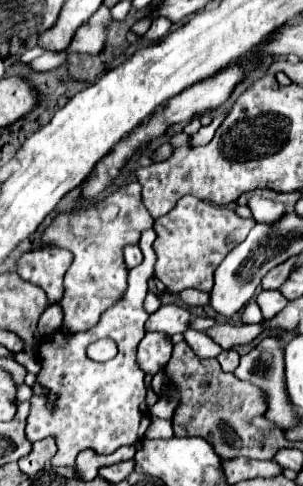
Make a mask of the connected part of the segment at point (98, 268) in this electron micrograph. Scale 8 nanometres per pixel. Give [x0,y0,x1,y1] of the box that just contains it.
[46,183,154,333]

